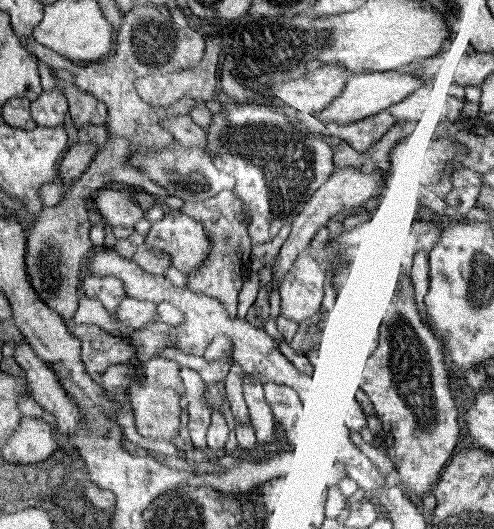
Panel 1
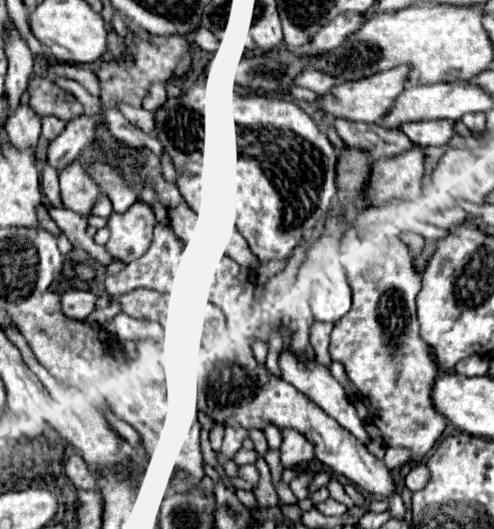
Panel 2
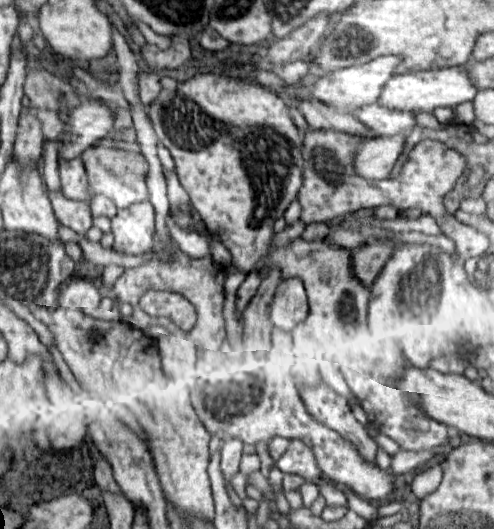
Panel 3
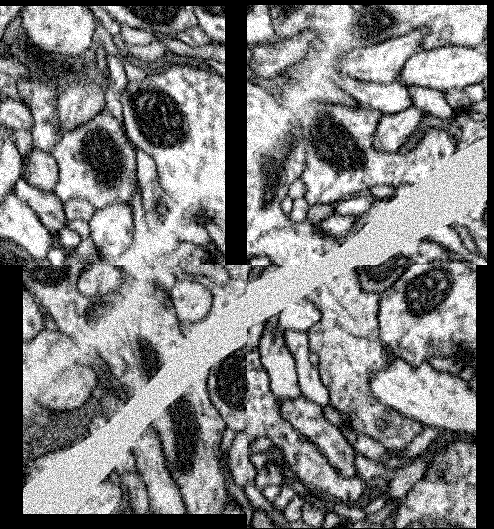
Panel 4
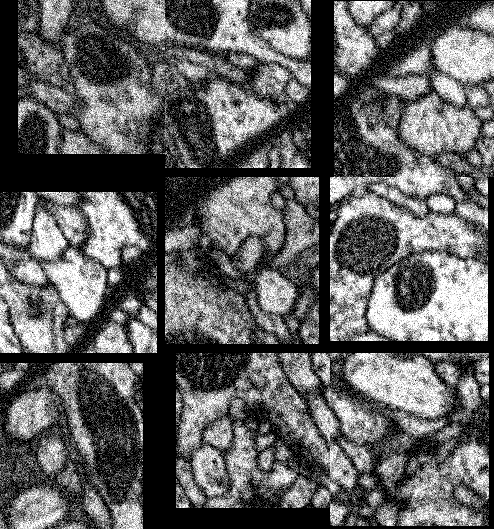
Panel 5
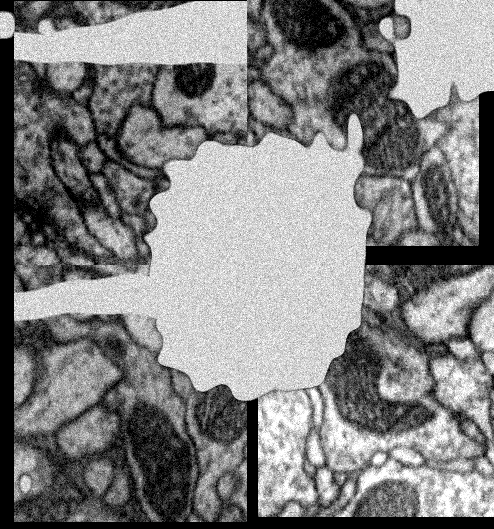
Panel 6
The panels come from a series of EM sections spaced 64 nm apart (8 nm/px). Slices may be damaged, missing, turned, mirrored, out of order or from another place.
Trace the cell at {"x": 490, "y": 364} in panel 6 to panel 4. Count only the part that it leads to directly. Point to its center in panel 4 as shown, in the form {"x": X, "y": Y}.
{"x": 476, "y": 93}

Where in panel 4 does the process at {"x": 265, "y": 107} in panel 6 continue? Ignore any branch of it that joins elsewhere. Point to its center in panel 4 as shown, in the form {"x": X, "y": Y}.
{"x": 43, "y": 170}

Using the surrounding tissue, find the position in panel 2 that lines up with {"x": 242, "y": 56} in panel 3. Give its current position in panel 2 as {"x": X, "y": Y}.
{"x": 262, "y": 64}

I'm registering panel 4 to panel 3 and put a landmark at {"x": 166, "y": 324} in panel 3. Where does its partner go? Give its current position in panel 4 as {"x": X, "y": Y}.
{"x": 201, "y": 284}

